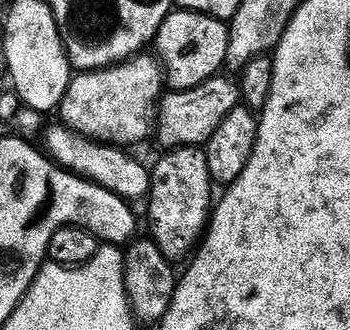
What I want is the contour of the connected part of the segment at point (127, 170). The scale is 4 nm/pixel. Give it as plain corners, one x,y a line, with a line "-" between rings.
58,125
47,127
39,135
38,146
42,154
60,171
66,171
68,175
74,175
76,179
83,179
86,183
92,183
94,187
105,189
111,195
124,201
132,201
144,194
147,186
147,176
144,168
139,168
131,159
126,159
122,150
111,145
93,143
80,139
78,135

